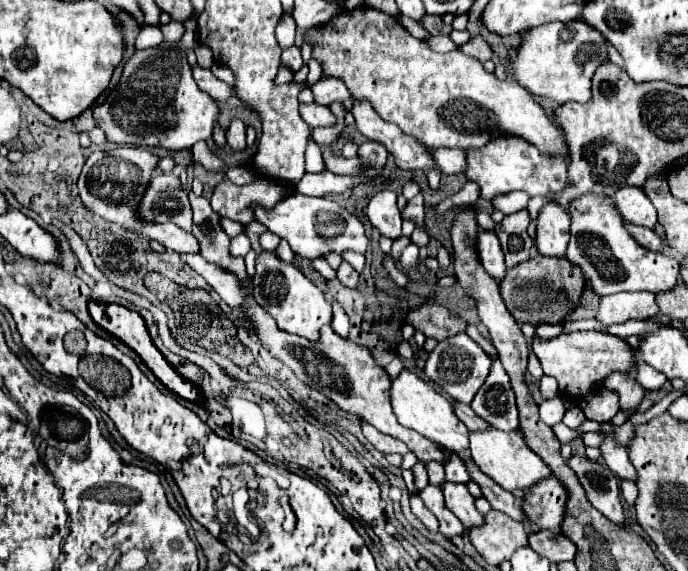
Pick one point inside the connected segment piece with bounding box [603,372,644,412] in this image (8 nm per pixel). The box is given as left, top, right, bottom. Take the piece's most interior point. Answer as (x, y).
(630, 392)

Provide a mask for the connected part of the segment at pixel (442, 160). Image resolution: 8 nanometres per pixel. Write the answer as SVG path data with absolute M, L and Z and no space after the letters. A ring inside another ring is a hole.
M426 148L430 156L434 156L434 164L438 164L438 170L446 176L460 176L466 174L466 154L464 150L452 150L452 148Z

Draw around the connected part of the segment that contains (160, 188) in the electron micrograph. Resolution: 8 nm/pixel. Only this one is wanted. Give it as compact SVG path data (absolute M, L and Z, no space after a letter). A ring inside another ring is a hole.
M174 172L158 174L150 180L150 188L140 204L140 216L148 222L174 222L190 232L192 208L188 192L182 188L180 178Z

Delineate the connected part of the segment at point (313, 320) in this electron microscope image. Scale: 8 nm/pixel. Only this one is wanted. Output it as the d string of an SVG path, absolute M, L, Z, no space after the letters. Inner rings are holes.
M262 250L256 256L256 274L252 278L256 302L276 320L280 330L304 336L308 340L318 340L318 330L332 320L332 304L326 300L324 292L310 282L296 266L282 262L276 252Z

